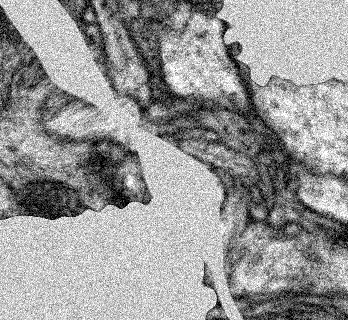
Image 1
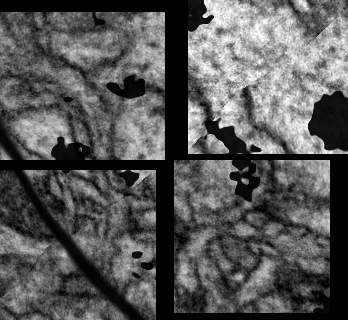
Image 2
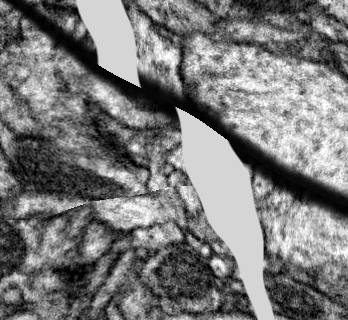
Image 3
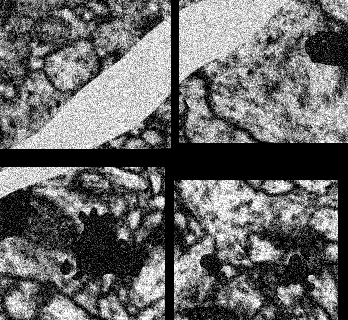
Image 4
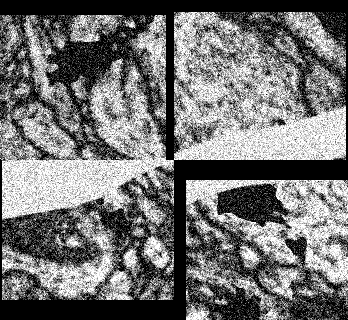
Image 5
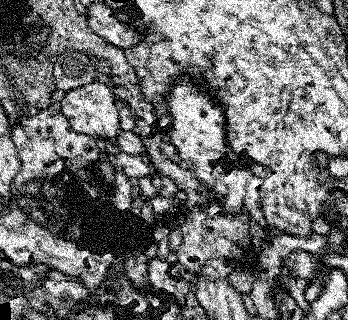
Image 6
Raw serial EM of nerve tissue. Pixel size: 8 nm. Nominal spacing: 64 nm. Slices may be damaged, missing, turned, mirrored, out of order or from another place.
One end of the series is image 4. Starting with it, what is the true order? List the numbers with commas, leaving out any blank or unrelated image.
4, 6, 2, 5, 1, 3

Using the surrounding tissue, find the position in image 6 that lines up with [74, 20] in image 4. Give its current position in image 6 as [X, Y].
[91, 62]

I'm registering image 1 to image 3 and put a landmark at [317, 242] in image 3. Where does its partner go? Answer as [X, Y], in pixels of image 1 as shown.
[310, 266]

